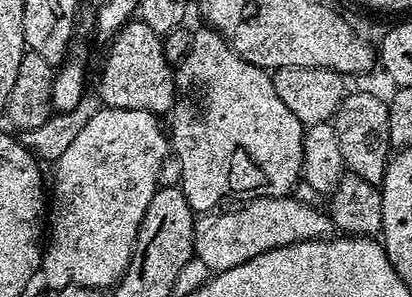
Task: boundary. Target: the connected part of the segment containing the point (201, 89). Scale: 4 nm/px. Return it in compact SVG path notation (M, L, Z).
M204 30L192 32L189 51L175 67L177 97L171 112L171 151L181 166L181 191L195 213L220 208L228 195L237 195L240 191L257 193L267 188L271 195L289 195L303 175L303 125L295 113L279 101L272 74L266 68L251 65L239 57L217 31Z

